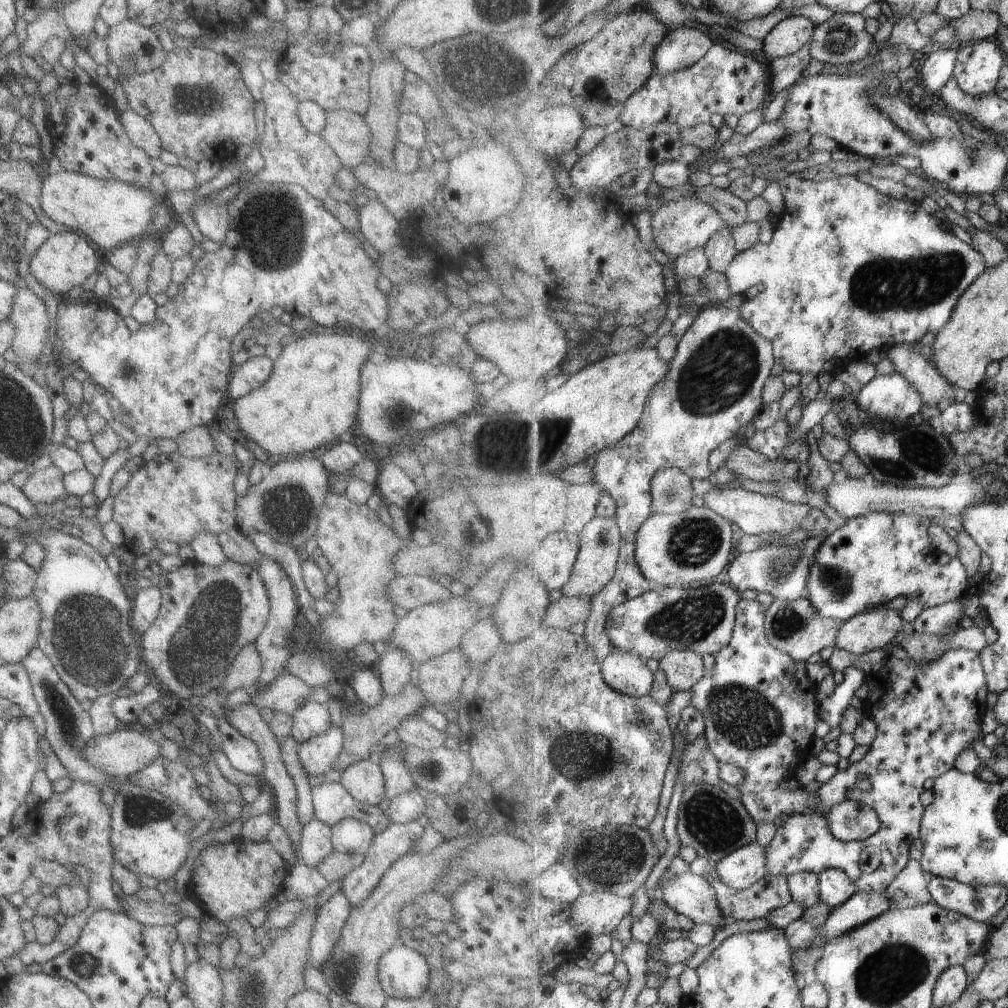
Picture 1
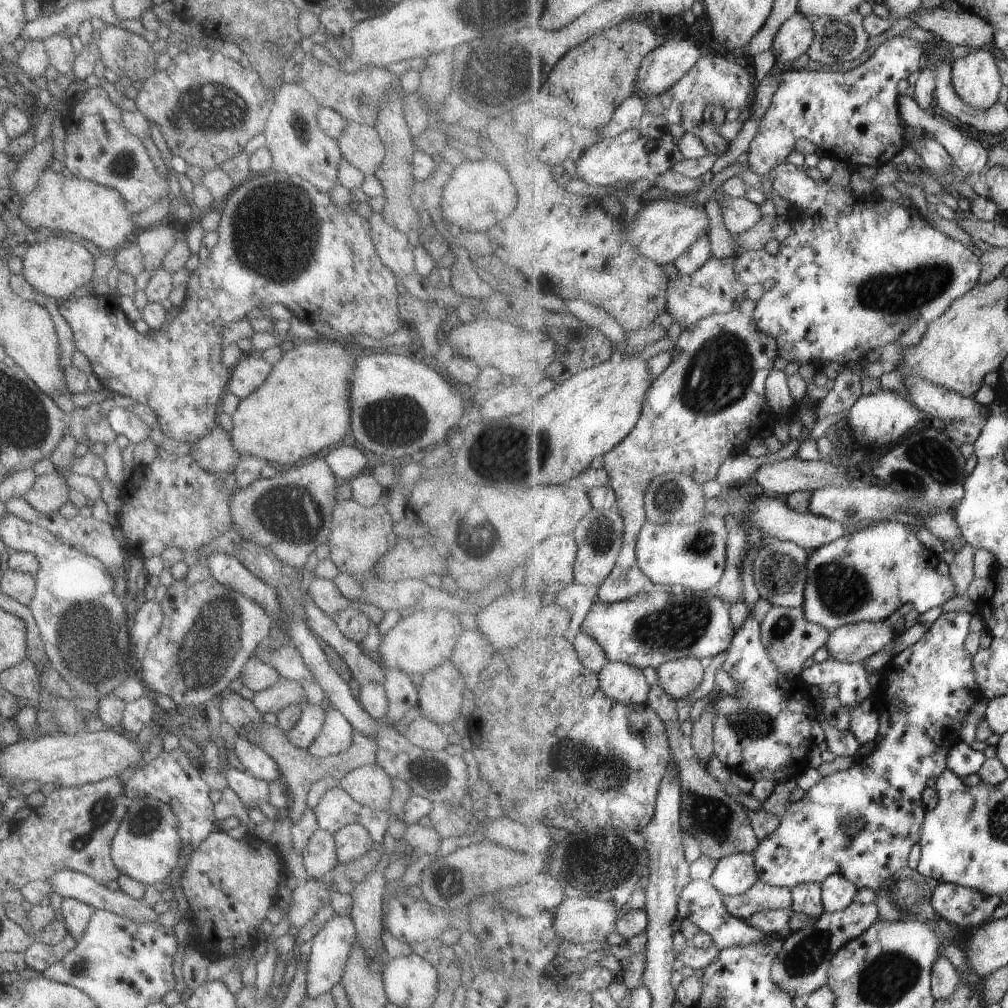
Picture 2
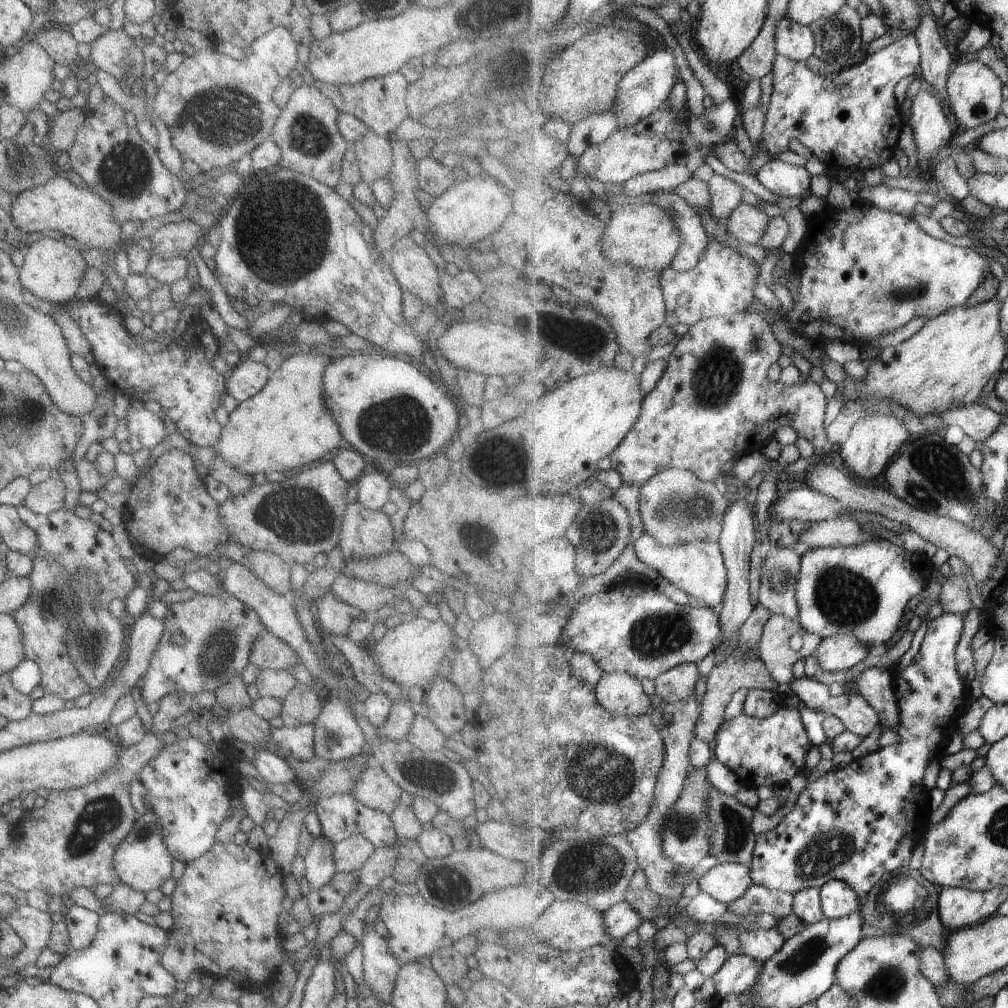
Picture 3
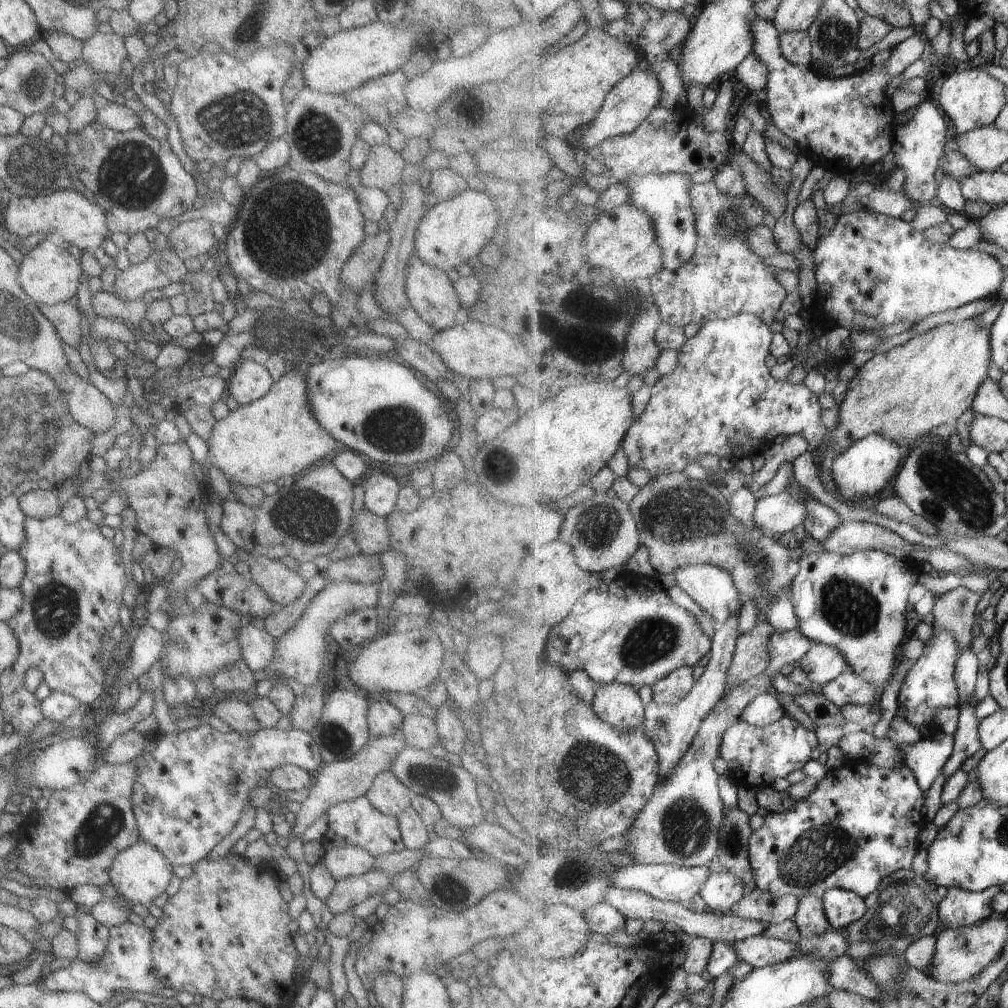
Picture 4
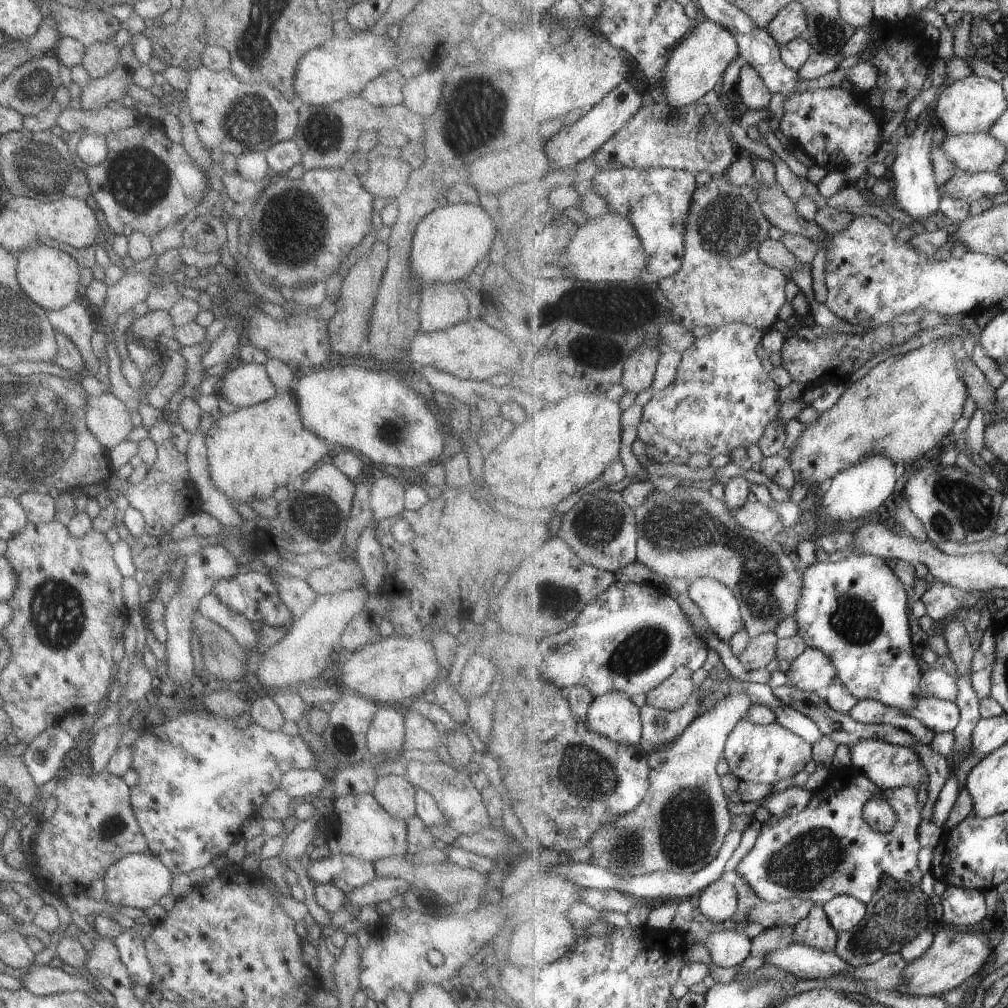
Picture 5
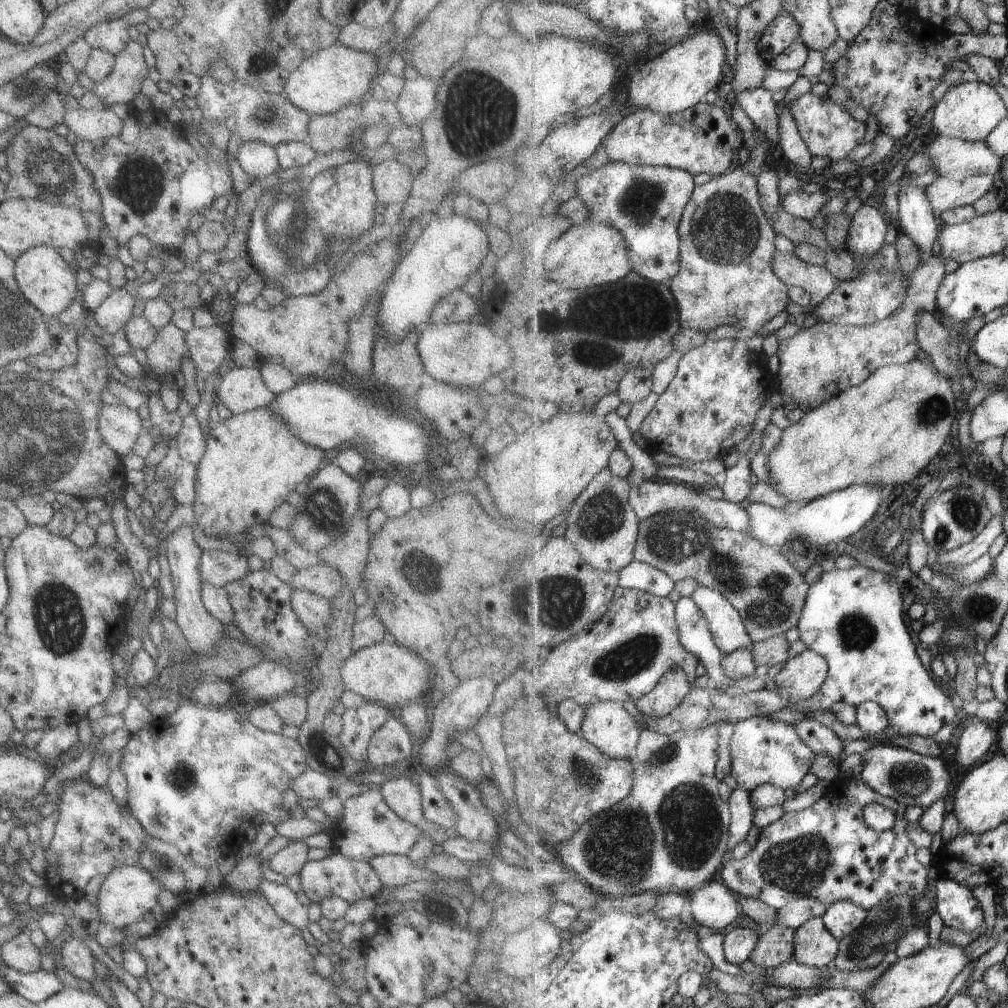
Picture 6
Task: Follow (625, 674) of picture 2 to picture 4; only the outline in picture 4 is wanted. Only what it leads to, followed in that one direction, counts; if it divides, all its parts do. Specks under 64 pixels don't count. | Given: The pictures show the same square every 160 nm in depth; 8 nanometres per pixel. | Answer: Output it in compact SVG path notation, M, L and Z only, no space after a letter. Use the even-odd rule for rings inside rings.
M618 682L601 684L591 705L599 718L618 729L644 726L647 704L634 686Z

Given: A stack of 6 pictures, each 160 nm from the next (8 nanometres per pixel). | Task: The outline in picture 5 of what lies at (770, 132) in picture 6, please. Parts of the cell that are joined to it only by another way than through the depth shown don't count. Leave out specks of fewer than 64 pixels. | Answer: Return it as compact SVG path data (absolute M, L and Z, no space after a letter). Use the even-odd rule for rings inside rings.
M745 64L737 82L738 94L747 110L768 109L771 102L771 90L765 86L759 71Z

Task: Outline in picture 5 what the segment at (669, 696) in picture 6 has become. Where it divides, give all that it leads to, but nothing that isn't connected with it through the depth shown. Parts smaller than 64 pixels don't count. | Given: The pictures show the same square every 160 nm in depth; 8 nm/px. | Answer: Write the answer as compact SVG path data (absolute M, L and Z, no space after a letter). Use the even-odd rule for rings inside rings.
M681 667L665 682L646 694L647 705L666 711L678 711L690 701L696 690L693 671L689 667Z

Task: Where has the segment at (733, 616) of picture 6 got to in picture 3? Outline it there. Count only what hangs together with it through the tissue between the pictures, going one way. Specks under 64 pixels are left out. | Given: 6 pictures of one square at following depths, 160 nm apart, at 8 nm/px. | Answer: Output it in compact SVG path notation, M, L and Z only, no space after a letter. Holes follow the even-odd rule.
M645 532L641 538L633 542L633 546L639 560L650 566L656 583L668 581L691 596L693 600L701 600L718 615L723 612L729 578L721 544L711 541L691 541L664 547L654 536Z

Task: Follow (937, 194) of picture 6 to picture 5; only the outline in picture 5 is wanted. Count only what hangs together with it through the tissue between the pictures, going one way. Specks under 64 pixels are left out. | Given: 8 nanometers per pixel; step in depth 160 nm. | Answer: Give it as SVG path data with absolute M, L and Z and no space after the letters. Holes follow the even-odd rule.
M959 171L949 182L940 185L942 198L961 199L969 204L980 198L993 198L1005 191L1007 192L1005 179L999 173L989 171L975 174Z

